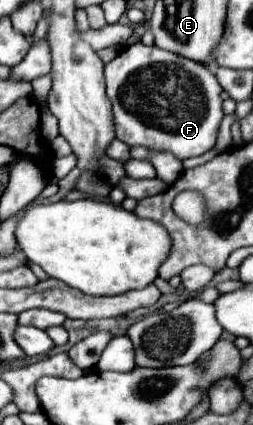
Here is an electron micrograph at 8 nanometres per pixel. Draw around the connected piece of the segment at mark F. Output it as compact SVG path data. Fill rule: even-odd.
M136 42L104 66L106 93L112 102L116 138L152 152L170 152L178 160L200 156L214 148L224 118L222 86L210 66L190 62L180 54Z

